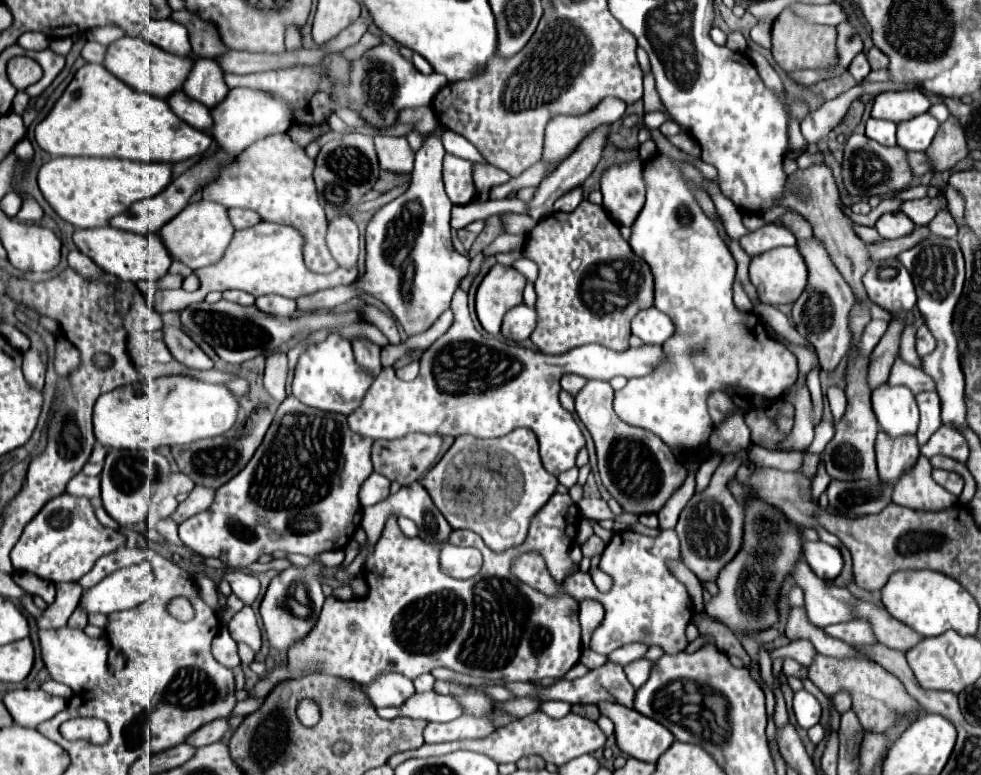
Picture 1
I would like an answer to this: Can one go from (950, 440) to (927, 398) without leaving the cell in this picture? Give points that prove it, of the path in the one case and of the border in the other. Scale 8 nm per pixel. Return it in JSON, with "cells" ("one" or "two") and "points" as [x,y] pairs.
{"cells":"two","points":[[919,446],[925,445],[930,440],[930,437],[932,437],[932,435],[943,424]]}

